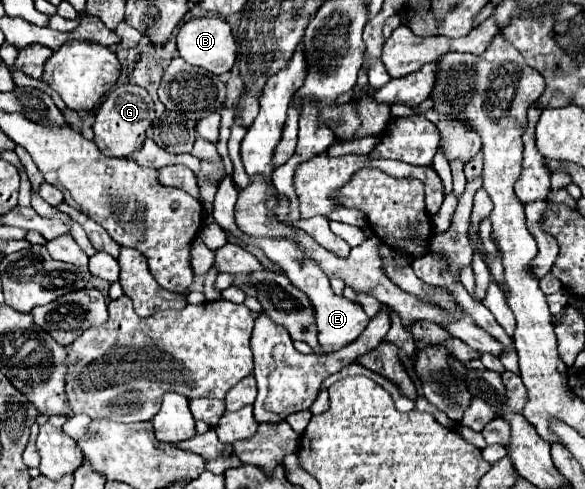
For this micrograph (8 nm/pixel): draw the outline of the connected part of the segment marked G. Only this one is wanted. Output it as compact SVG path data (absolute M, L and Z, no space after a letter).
M119 85L115 87L107 99L99 105L95 113L95 143L103 155L109 157L129 157L133 151L141 149L145 141L145 131L151 127L155 119L155 109L153 109L153 99L151 95L137 85Z

